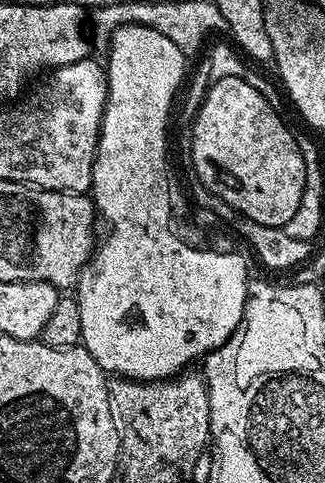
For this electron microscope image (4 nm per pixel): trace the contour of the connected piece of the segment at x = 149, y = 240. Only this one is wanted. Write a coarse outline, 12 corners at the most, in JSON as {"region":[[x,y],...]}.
{"region":[[112,33],[74,285],[82,346],[170,380],[237,335],[248,264],[173,228],[186,54]]}

